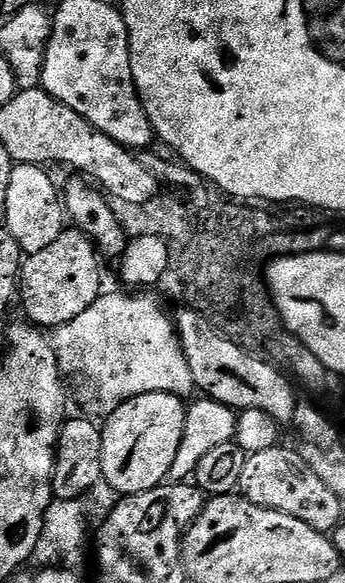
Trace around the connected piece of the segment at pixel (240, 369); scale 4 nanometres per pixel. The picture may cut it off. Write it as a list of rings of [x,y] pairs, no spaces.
[[[183,311],[176,316],[176,327],[184,358],[188,358],[188,370],[192,370],[195,389],[203,397],[235,410],[255,408],[268,413],[280,426],[293,425],[296,399],[291,377],[281,376],[268,361],[261,360],[261,355],[241,348],[238,341],[223,336],[200,313]]]

